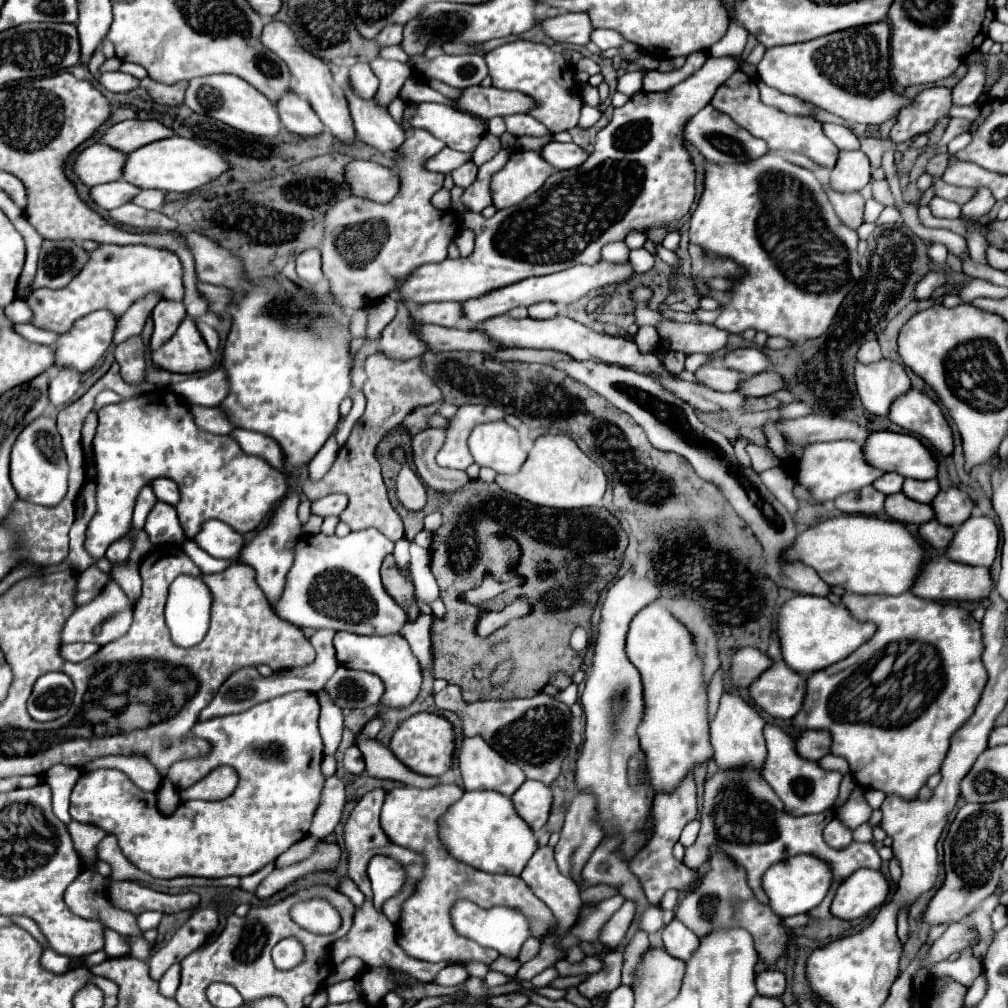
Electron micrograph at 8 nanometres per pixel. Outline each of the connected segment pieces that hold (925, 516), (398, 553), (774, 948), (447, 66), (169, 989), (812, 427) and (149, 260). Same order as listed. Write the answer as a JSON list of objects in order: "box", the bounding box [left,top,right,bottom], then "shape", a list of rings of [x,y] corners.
[{"box":[884,493,934,523],"shape":[[[894,493],[888,495],[884,501],[884,513],[888,519],[898,521],[898,523],[928,523],[934,519],[934,511],[930,505],[916,503],[908,499],[904,493]]]},{"box":[392,539,410,575],"shape":[[[400,539],[392,551],[394,555],[394,561],[396,561],[396,567],[406,575],[410,573],[410,555],[408,555],[408,543],[404,539]]]},{"box":[676,847,788,963],"shape":[[[712,847],[712,865],[706,875],[700,877],[696,887],[686,891],[676,907],[676,919],[680,919],[698,937],[704,937],[720,927],[744,927],[756,941],[756,951],[768,963],[774,963],[786,953],[788,933],[782,927],[780,917],[776,917],[768,905],[760,903],[748,885],[746,869],[734,863],[720,847]]]},{"box":[412,55,488,89],"shape":[[[420,55],[420,59],[412,59],[412,65],[422,79],[436,77],[458,89],[480,85],[488,77],[488,65],[480,55],[440,55],[432,61],[424,61]]]},{"box":[160,965,180,997],"shape":[[[172,965],[160,979],[160,993],[166,997],[174,997],[178,985],[180,985],[180,965]]]},{"box":[776,415,868,445],"shape":[[[806,415],[798,419],[782,419],[776,421],[778,433],[798,445],[812,445],[818,441],[836,441],[836,439],[852,439],[864,443],[868,437],[868,429],[848,423],[838,417],[822,417],[822,415]]]},{"box":[26,245,184,333],"shape":[[[100,245],[90,253],[90,261],[86,263],[84,271],[80,271],[80,275],[76,275],[76,279],[72,279],[68,287],[56,291],[34,289],[26,303],[34,311],[32,325],[64,333],[76,319],[98,309],[110,309],[120,317],[136,299],[144,297],[150,291],[160,291],[166,299],[180,301],[184,295],[182,275],[182,261],[168,249],[150,245]]]}]

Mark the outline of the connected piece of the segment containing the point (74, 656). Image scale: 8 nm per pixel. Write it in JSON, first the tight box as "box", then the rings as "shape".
{"box":[60,643,100,661],"shape":[[[70,643],[60,647],[60,657],[66,661],[84,661],[94,655],[100,647],[96,643]]]}

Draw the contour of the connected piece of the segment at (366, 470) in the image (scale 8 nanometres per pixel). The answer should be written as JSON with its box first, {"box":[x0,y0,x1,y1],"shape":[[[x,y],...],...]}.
{"box":[302,353,442,527],"shape":[[[374,353],[366,359],[364,369],[368,373],[368,379],[362,387],[366,395],[366,411],[350,433],[350,451],[342,447],[330,471],[320,481],[307,478],[302,485],[302,492],[310,501],[316,501],[328,493],[348,495],[350,503],[342,519],[346,523],[358,521],[358,525],[350,525],[350,527],[402,527],[398,513],[392,509],[388,501],[384,481],[380,475],[380,463],[374,455],[374,449],[382,439],[382,435],[388,433],[398,423],[402,423],[404,417],[412,413],[416,407],[438,403],[442,391],[438,389],[434,379],[424,371],[422,357],[390,359],[384,353]]]}

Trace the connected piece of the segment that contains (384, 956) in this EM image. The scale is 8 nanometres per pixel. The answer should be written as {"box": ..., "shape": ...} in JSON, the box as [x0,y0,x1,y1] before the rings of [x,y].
{"box":[332,895,452,983],"shape":[[[364,895],[364,897],[366,897],[366,901],[364,901],[364,905],[356,911],[352,929],[348,931],[348,935],[346,935],[344,939],[338,939],[338,941],[332,945],[332,959],[334,959],[334,963],[342,963],[342,961],[348,959],[348,957],[360,957],[360,959],[364,959],[364,963],[366,963],[368,967],[388,965],[388,967],[392,967],[392,969],[396,969],[396,971],[404,971],[404,973],[412,975],[412,977],[418,979],[420,983],[430,983],[440,969],[452,965],[452,961],[428,963],[428,961],[420,961],[420,959],[414,959],[414,957],[406,955],[406,953],[398,947],[398,943],[396,943],[396,937],[394,937],[394,929],[396,929],[396,927],[394,927],[394,923],[392,923],[382,911],[378,911],[378,909],[374,907],[374,903],[372,903],[374,899],[368,899],[368,895]]]}

